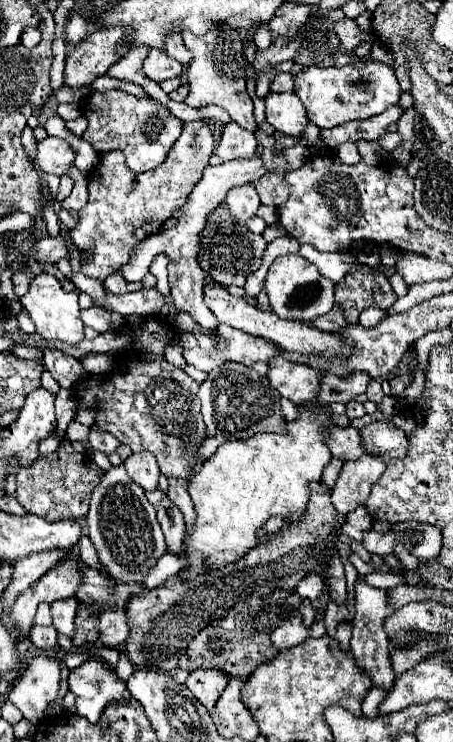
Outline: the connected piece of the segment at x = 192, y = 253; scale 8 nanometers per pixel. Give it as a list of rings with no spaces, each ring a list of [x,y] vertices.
[[[252,157],[252,159],[244,159],[244,161],[226,161],[226,163],[218,165],[218,167],[206,167],[200,183],[194,187],[194,191],[190,193],[186,205],[182,207],[182,215],[178,219],[178,223],[174,227],[170,227],[170,229],[158,231],[156,235],[148,237],[148,241],[142,241],[138,245],[132,261],[120,269],[120,275],[124,275],[128,281],[140,281],[148,273],[148,267],[150,267],[154,255],[156,253],[166,253],[170,257],[168,277],[170,277],[170,299],[172,299],[172,305],[178,311],[190,313],[192,319],[200,327],[210,329],[210,331],[216,329],[220,323],[216,321],[216,317],[212,315],[212,311],[204,305],[204,291],[202,291],[202,287],[204,287],[204,273],[200,271],[200,265],[196,261],[196,241],[198,241],[198,233],[204,227],[206,215],[212,209],[216,209],[226,199],[226,193],[232,187],[246,185],[250,181],[256,181],[264,173],[266,173],[266,169],[264,169],[264,163],[262,163],[260,157]]]

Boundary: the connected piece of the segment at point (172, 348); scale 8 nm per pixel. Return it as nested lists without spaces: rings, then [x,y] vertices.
[[[170,343],[170,345],[166,347],[166,359],[168,359],[170,363],[182,367],[182,369],[186,367],[186,361],[184,361],[184,357],[182,357],[182,347],[176,345],[176,343]]]

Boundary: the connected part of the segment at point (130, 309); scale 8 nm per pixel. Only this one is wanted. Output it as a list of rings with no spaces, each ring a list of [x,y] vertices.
[[[72,273],[70,281],[76,285],[80,293],[86,293],[92,297],[94,307],[102,307],[114,313],[120,313],[122,317],[128,315],[158,315],[164,307],[164,295],[156,289],[144,289],[144,291],[132,291],[124,295],[108,293],[104,289],[102,281],[96,281],[92,277],[86,277],[84,273]]]

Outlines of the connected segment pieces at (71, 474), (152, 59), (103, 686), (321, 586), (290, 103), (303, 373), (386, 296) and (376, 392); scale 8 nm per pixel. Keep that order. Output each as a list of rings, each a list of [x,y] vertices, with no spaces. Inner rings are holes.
[[[62,439],[54,455],[36,459],[30,467],[16,473],[16,501],[46,521],[72,521],[88,513],[92,489],[98,487],[104,471],[94,465],[86,453],[76,453],[68,439]]]
[[[152,49],[144,61],[144,73],[156,81],[156,83],[162,83],[166,79],[172,79],[172,77],[180,77],[182,73],[182,65],[168,57],[164,51],[160,49]]]
[[[90,659],[72,669],[68,685],[76,695],[76,713],[90,723],[96,723],[112,701],[130,701],[126,683],[118,677],[116,669],[98,659]]]
[[[310,573],[308,577],[304,577],[304,579],[298,583],[296,591],[300,593],[300,597],[304,597],[304,599],[308,599],[308,601],[316,601],[316,599],[320,599],[322,593],[326,591],[326,581],[324,581],[324,577],[320,577],[320,575],[316,575],[316,573]]]
[[[270,93],[266,99],[266,121],[282,133],[298,137],[306,123],[308,115],[302,101],[294,93]]]
[[[280,355],[272,357],[268,361],[268,381],[272,383],[274,389],[286,399],[290,399],[294,405],[312,401],[320,393],[320,371],[304,365],[304,363],[294,363],[288,361]]]
[[[356,265],[344,281],[336,283],[336,303],[344,309],[344,317],[350,323],[358,323],[358,315],[366,307],[388,309],[396,301],[390,281],[384,275],[376,275],[366,265]]]
[[[372,379],[370,381],[370,385],[368,385],[368,389],[366,389],[366,397],[372,401],[372,403],[376,403],[376,405],[380,405],[382,401],[384,401],[384,391],[382,391],[382,385],[380,385],[380,381],[378,379]]]

